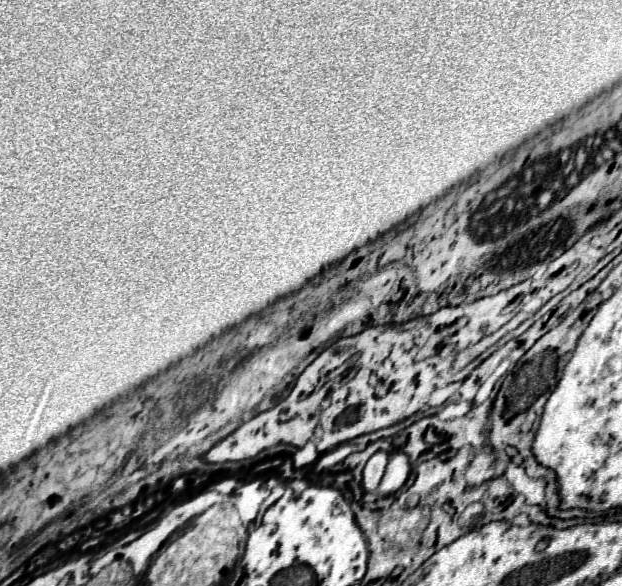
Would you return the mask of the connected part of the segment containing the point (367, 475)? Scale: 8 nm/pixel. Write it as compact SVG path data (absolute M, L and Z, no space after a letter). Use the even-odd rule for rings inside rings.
M375 452L375 454L369 458L369 462L367 462L365 470L363 470L363 488L365 488L367 492L377 490L381 478L383 478L387 460L389 460L389 454L387 454L387 452Z

